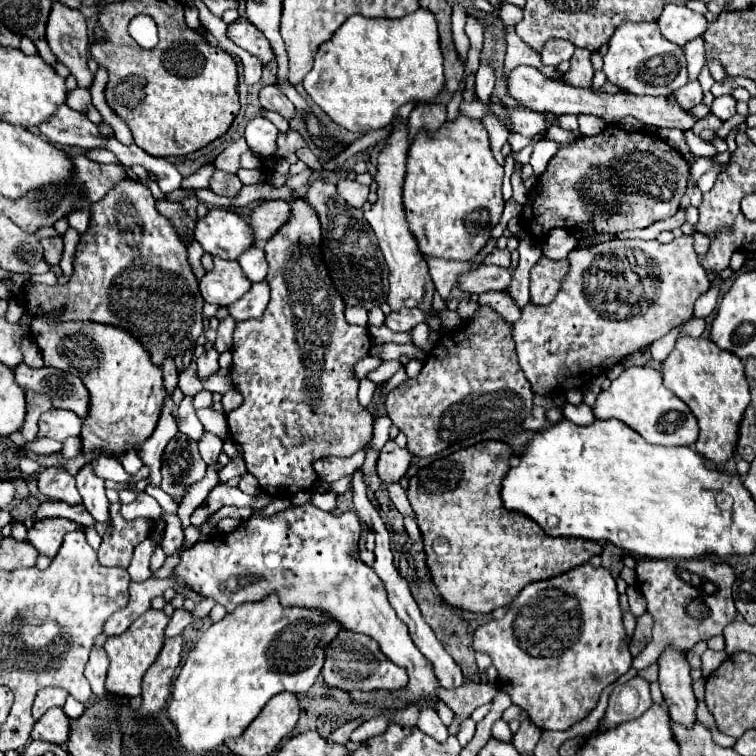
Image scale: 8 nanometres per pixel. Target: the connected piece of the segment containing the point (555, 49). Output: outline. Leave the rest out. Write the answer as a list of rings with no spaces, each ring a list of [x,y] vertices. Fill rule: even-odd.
[[[548,39],[544,43],[544,49],[540,51],[544,65],[560,65],[562,61],[568,61],[574,53],[574,45],[564,39]]]

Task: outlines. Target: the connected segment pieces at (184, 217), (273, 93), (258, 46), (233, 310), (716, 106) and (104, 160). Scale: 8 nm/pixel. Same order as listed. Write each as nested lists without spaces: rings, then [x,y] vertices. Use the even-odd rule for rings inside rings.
[[[160,199],[156,201],[156,209],[170,219],[172,227],[178,231],[180,239],[186,243],[186,247],[194,241],[194,221],[188,217],[186,209],[182,207],[182,203],[178,201],[168,201],[168,199]]]
[[[274,85],[264,87],[258,97],[260,97],[260,105],[262,105],[264,109],[276,111],[276,113],[280,113],[284,119],[292,119],[294,113],[296,113],[296,109],[294,109],[294,105],[290,103],[290,99],[288,99],[286,95],[282,95]]]
[[[248,19],[235,21],[228,25],[226,37],[230,41],[234,41],[238,47],[246,49],[248,53],[260,57],[264,63],[268,63],[270,59],[274,59],[274,51],[270,47],[270,41],[264,37],[264,33],[260,29],[256,29]]]
[[[258,281],[258,283],[252,283],[250,291],[244,293],[228,309],[230,309],[230,315],[236,321],[244,321],[244,319],[260,317],[264,313],[266,305],[268,305],[268,283],[266,281]]]
[[[732,95],[716,97],[714,103],[712,103],[712,113],[714,113],[718,119],[722,119],[722,121],[730,119],[730,117],[736,113],[736,99],[734,99]]]
[[[90,149],[90,151],[86,151],[86,157],[88,157],[88,159],[92,159],[92,161],[98,161],[98,163],[102,164],[122,164],[118,160],[118,157],[116,157],[112,151],[108,151],[108,149]]]

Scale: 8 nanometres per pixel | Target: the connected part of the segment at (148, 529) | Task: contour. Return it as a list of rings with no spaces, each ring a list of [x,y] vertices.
[[[110,503],[108,507],[110,519],[106,523],[98,523],[96,531],[102,537],[102,545],[98,549],[98,559],[106,567],[128,567],[132,559],[132,551],[138,543],[142,543],[154,529],[152,519],[134,519],[126,521],[120,513],[120,503]]]

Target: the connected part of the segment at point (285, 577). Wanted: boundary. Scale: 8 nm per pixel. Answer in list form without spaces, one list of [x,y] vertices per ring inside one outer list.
[[[310,503],[300,507],[288,507],[286,511],[274,513],[274,515],[260,515],[252,513],[248,521],[242,521],[230,535],[224,535],[218,543],[218,535],[210,539],[208,543],[196,543],[190,549],[182,549],[180,565],[174,569],[180,577],[186,579],[192,591],[212,597],[216,603],[224,605],[226,611],[234,611],[238,605],[246,601],[260,601],[268,593],[276,593],[284,605],[298,605],[298,607],[320,607],[328,611],[334,619],[340,621],[344,629],[370,635],[374,641],[378,641],[382,653],[393,663],[406,668],[408,683],[404,689],[396,691],[394,697],[404,699],[406,703],[420,703],[420,699],[432,701],[432,709],[438,707],[438,679],[432,671],[432,663],[424,659],[420,649],[412,643],[408,635],[408,627],[396,617],[396,611],[392,611],[386,589],[380,581],[380,577],[372,571],[372,567],[364,565],[358,559],[358,539],[360,539],[360,519],[354,513],[342,513],[340,517],[334,517],[332,513],[326,513]]]

